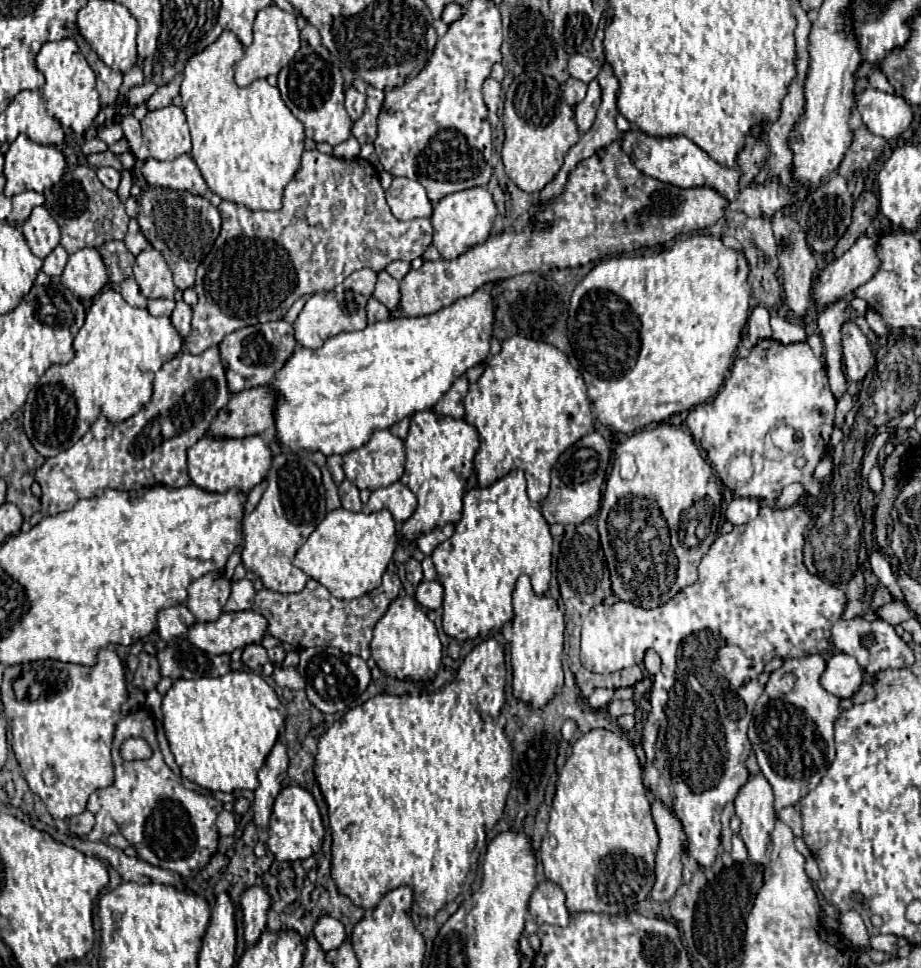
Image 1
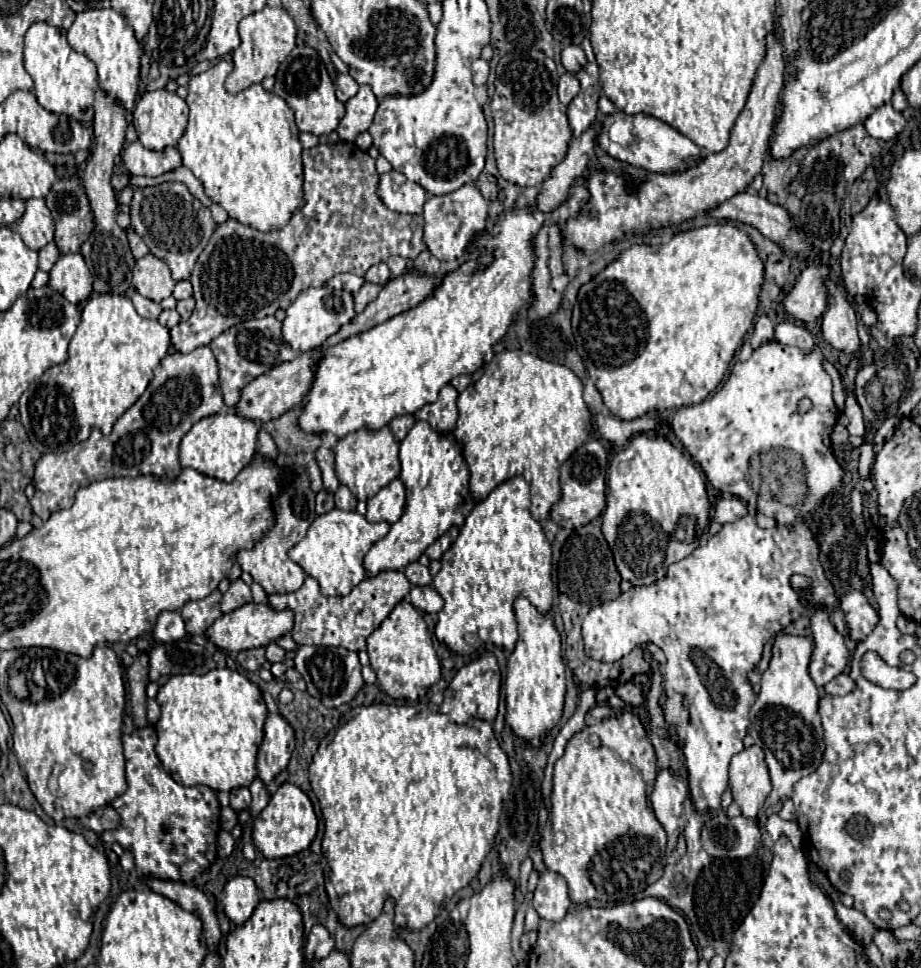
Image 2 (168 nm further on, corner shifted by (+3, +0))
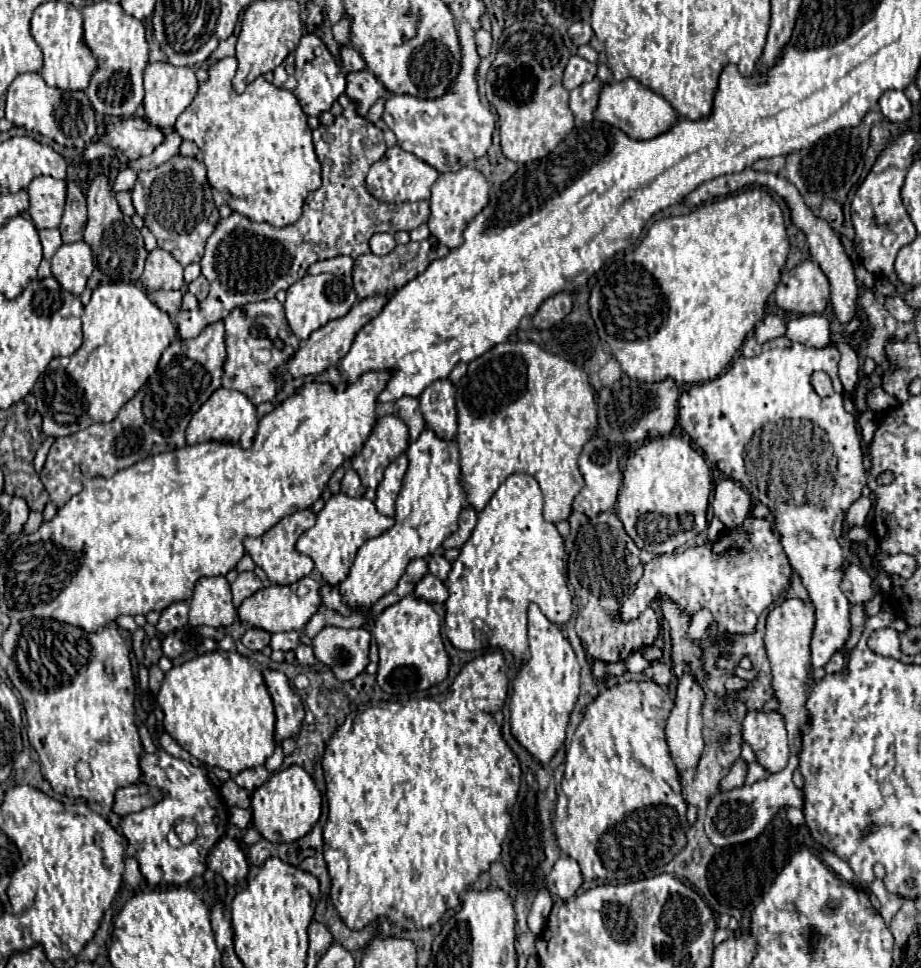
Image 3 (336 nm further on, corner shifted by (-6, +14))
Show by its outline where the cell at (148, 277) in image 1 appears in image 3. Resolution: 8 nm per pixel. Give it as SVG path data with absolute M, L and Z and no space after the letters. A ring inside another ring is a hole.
M154 249L148 253L140 281L150 293L158 289L180 289L184 285L182 265L168 251Z

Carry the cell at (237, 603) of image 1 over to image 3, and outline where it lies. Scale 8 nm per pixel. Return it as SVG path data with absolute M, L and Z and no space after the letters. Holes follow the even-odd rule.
M244 571L238 575L238 579L232 583L232 595L234 595L234 605L238 607L244 599L254 595L258 589L262 589L262 581L254 575L254 571Z

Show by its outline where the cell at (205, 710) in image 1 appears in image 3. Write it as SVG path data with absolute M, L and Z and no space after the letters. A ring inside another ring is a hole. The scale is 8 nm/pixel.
M214 651L184 661L182 665L174 665L168 673L164 673L160 691L156 693L156 703L164 711L164 729L178 741L182 749L210 767L226 769L230 775L264 765L264 761L276 749L276 717L264 677L256 667L250 665L248 657L236 651Z

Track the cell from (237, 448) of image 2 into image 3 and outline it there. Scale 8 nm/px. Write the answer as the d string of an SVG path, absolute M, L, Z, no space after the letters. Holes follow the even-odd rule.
M220 387L212 397L192 415L192 421L186 427L186 441L188 445L204 443L204 441L236 441L244 449L248 449L254 441L258 429L258 417L256 417L256 407L244 397L244 393L236 393L232 389Z

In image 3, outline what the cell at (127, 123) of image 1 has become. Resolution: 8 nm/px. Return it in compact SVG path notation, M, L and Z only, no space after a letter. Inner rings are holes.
M100 1L82 9L84 17L84 43L92 51L98 61L98 67L92 75L92 81L86 89L86 95L92 107L106 115L106 95L112 95L110 107L114 105L114 113L118 117L132 117L138 105L142 103L142 75L148 65L148 43L144 37L142 21L126 15L118 3Z

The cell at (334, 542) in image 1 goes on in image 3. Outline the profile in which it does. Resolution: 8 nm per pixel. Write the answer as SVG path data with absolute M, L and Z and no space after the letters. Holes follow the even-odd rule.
M338 493L326 501L322 511L316 515L316 523L300 535L296 549L314 561L322 581L326 581L328 585L338 585L338 581L342 581L348 569L352 567L354 557L358 549L364 545L364 541L382 535L392 525L394 525L394 519L378 513L370 499L366 497L354 499L344 493Z

